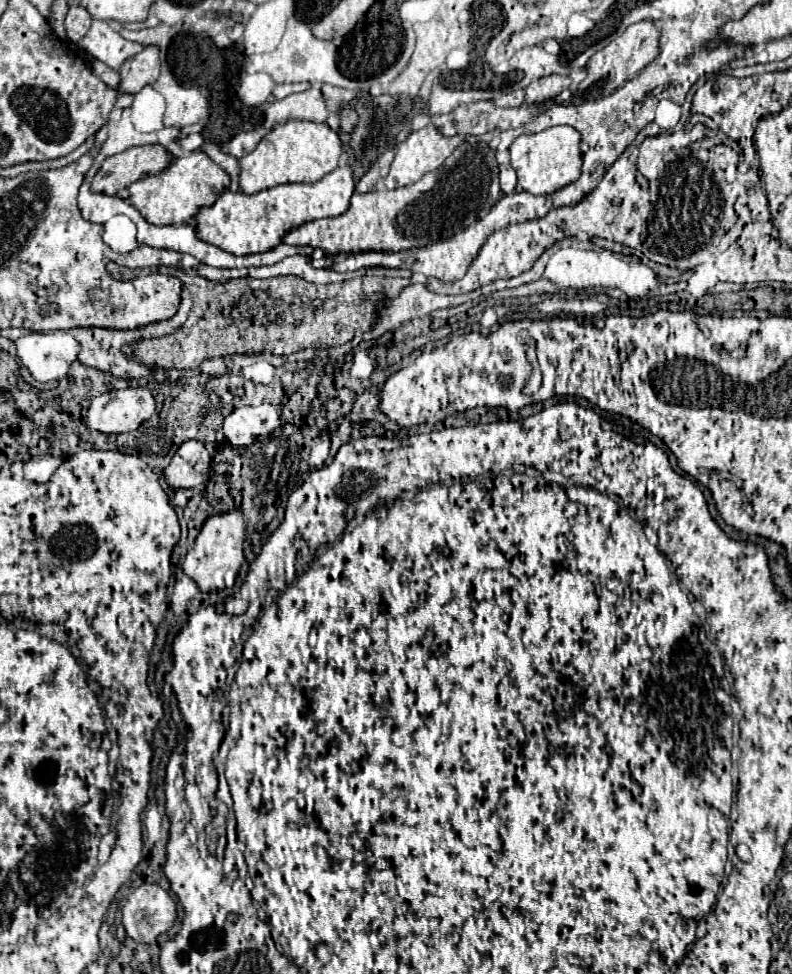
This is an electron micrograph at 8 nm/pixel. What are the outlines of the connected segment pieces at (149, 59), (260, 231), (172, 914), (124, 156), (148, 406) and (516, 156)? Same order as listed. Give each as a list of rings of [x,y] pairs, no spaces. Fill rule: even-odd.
[[[147,45],[139,55],[127,59],[119,71],[121,91],[137,93],[143,85],[155,83],[159,77],[159,49]]]
[[[369,93],[363,97],[357,97],[351,101],[351,105],[357,109],[359,123],[355,131],[349,135],[343,135],[341,141],[347,147],[347,163],[339,165],[339,169],[331,171],[317,183],[287,183],[287,185],[277,185],[271,189],[265,189],[255,195],[245,195],[245,193],[233,193],[233,191],[223,191],[219,199],[211,205],[205,207],[197,213],[197,237],[205,243],[211,243],[227,253],[233,255],[249,255],[249,253],[265,253],[277,245],[281,245],[281,239],[301,227],[303,223],[323,219],[323,217],[339,217],[349,209],[351,195],[355,191],[355,179],[353,179],[353,163],[355,163],[355,153],[357,147],[363,145],[363,139],[369,131],[371,123],[371,103],[369,103]]]
[[[143,883],[129,895],[123,911],[127,935],[137,943],[155,943],[177,919],[177,905],[171,895],[155,883]]]
[[[163,145],[129,147],[123,153],[107,157],[103,161],[91,183],[91,189],[105,195],[117,195],[119,189],[125,189],[147,175],[161,173],[171,163],[171,159],[173,155]]]
[[[129,387],[103,393],[91,401],[87,425],[101,433],[135,431],[155,413],[155,399],[145,387]]]
[[[569,125],[549,127],[533,135],[519,135],[509,147],[509,151],[511,151],[511,165],[517,171],[521,189],[533,195],[551,195],[563,189],[565,185],[577,181],[581,175],[581,163],[583,163],[579,143],[581,143],[579,131]]]

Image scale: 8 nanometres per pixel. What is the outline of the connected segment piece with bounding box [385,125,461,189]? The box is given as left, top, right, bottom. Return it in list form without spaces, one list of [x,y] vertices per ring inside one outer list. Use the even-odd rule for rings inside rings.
[[[435,125],[411,133],[395,153],[391,171],[385,177],[385,187],[397,189],[419,181],[425,173],[441,167],[459,143],[459,137],[445,137]]]

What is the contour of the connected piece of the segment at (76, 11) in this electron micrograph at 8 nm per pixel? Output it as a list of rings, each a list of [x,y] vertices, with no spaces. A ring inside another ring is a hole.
[[[71,5],[69,13],[65,17],[65,29],[67,29],[67,37],[71,41],[81,41],[81,37],[89,31],[91,25],[91,15],[85,7],[81,5]]]

